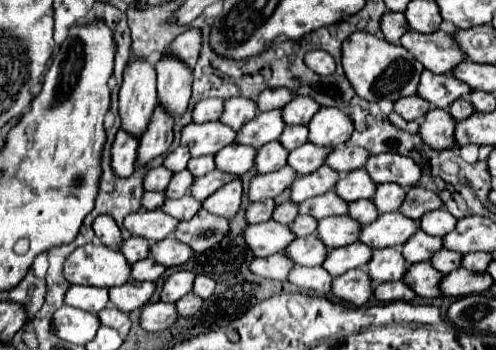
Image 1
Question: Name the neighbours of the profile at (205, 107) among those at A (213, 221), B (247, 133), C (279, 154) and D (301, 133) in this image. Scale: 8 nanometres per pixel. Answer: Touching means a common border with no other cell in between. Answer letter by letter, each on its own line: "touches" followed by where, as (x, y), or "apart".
A: apart
B: apart
C: apart
D: apart

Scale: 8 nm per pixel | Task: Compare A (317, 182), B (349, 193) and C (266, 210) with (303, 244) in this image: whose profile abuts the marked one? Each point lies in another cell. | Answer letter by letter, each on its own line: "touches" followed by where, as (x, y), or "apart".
A: apart
B: apart
C: apart

